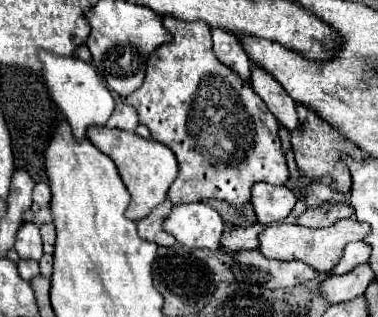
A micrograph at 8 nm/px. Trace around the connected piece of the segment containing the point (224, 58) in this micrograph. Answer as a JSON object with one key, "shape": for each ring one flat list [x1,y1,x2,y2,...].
{"shape":[[211,29,211,35,213,35,213,53,215,57,231,67,243,81,249,81,251,77,251,61,245,57,245,51,239,43,239,39,229,33,229,31,223,31,223,29]]}

